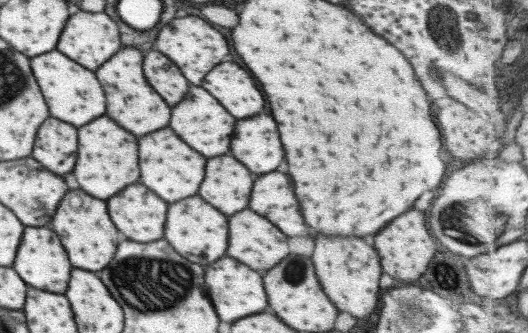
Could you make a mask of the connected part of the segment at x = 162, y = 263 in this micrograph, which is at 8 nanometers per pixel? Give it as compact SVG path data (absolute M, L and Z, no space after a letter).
M164 239L150 243L134 243L134 241L118 243L112 261L106 265L106 269L98 271L98 279L104 283L104 287L110 291L114 301L118 301L120 307L128 305L136 307L136 311L172 307L182 297L190 295L194 287L204 285L202 267L182 259L178 253L174 253L174 249L170 249L170 245Z

